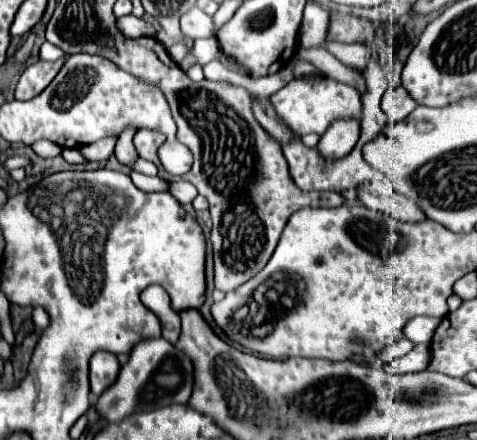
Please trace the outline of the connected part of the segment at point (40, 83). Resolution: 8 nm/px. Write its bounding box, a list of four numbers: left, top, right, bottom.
[16,58,64,100]

